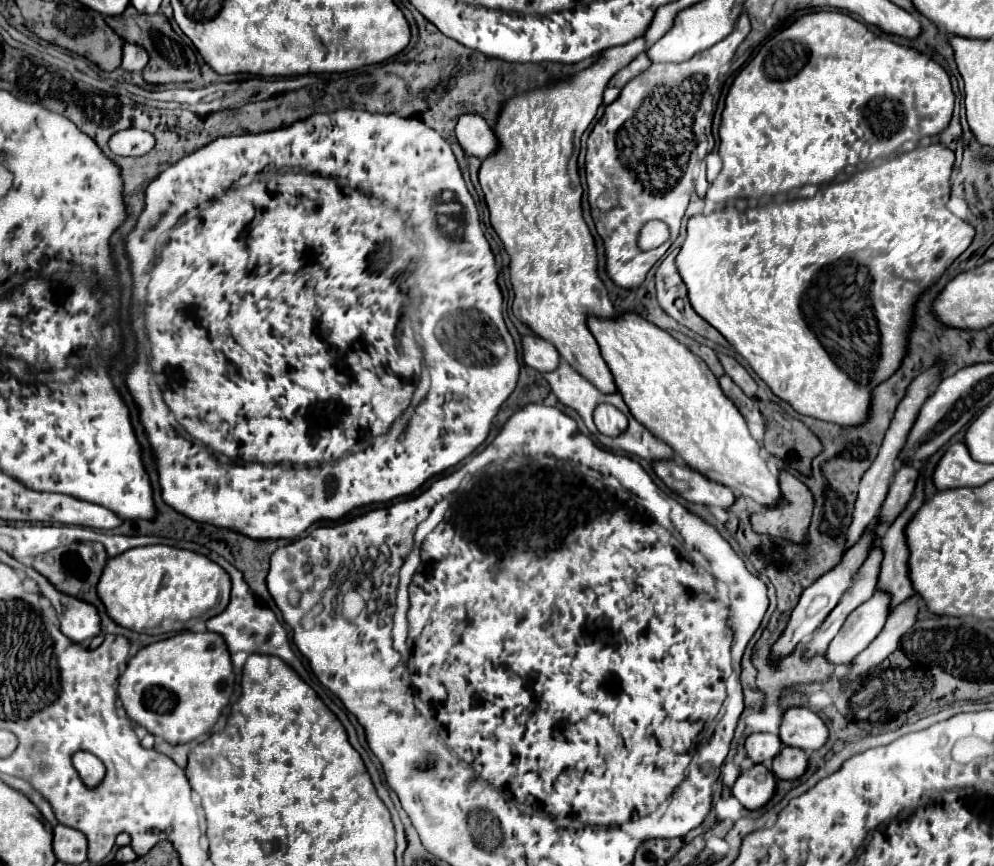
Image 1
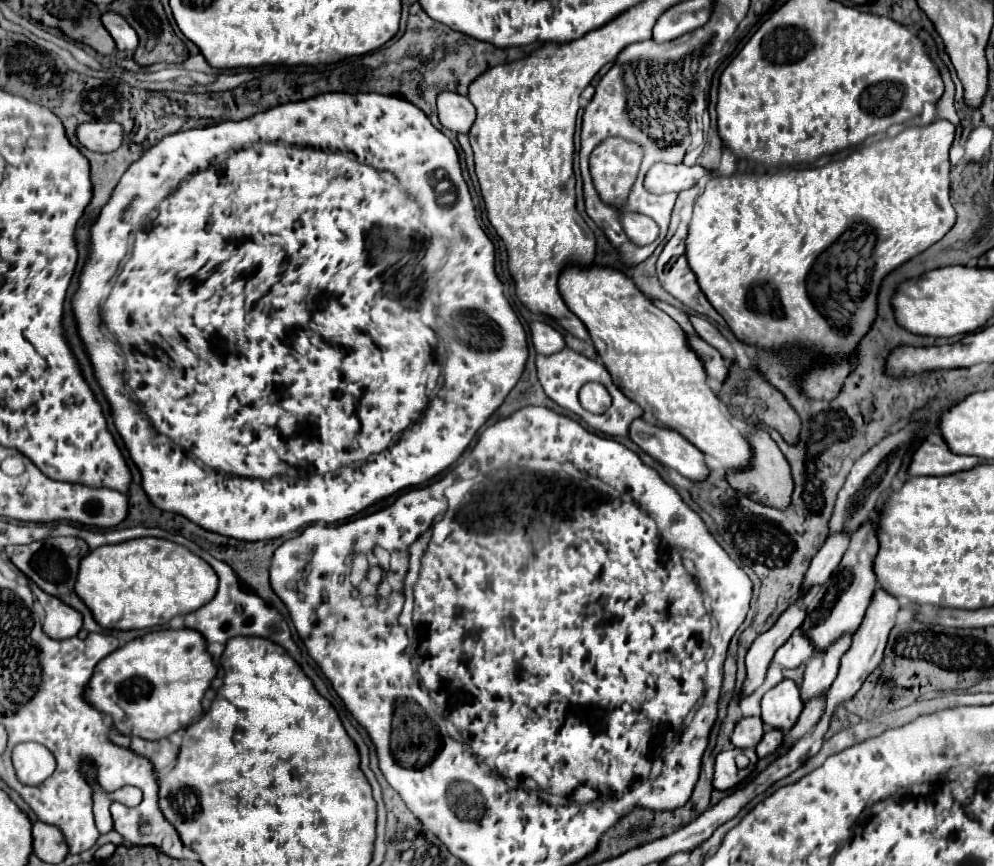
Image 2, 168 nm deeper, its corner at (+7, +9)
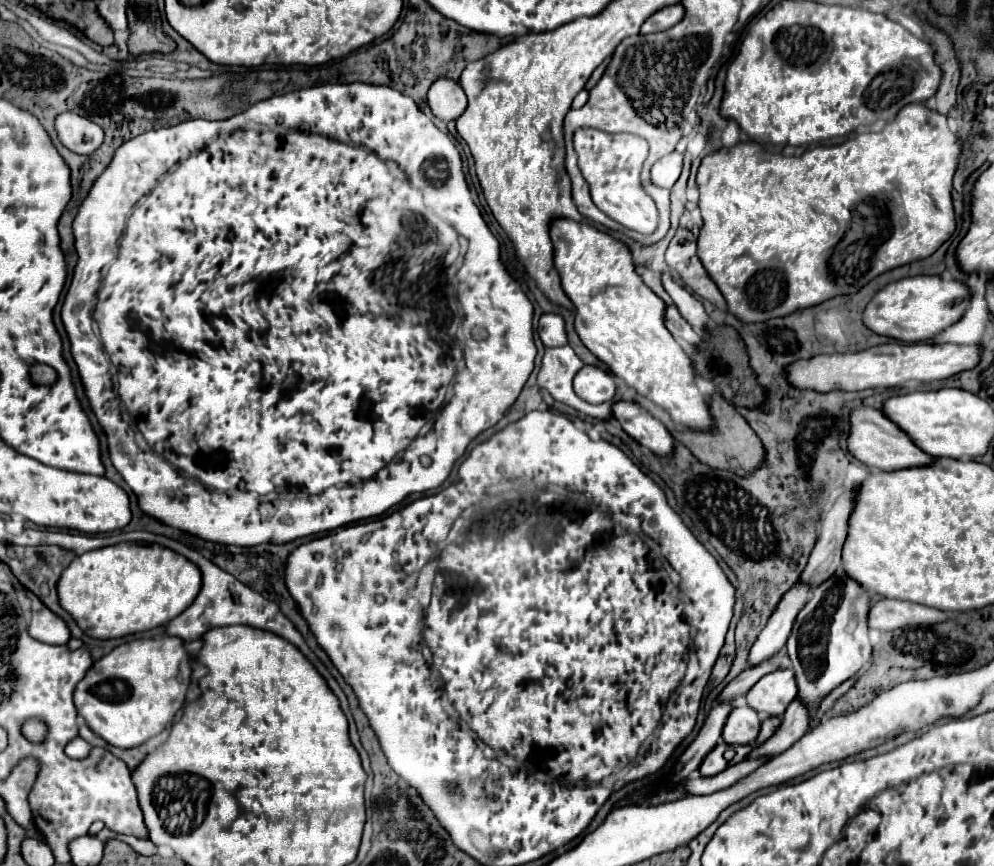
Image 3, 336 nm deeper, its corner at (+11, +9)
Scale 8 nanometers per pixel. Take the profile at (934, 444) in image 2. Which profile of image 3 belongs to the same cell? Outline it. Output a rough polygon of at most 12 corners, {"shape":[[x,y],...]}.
{"shape":[[872,406],[850,410],[848,452],[868,468],[930,464]]}

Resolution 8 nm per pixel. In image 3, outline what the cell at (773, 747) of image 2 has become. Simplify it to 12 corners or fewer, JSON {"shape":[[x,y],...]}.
{"shape":[[766,718],[762,722],[760,734],[756,744],[762,742],[774,734],[774,730],[780,726],[780,718]]}

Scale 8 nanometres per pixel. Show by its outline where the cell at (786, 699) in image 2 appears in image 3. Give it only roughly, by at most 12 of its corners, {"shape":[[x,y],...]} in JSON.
{"shape":[[794,672],[762,676],[746,694],[760,718],[782,716],[796,696]]}

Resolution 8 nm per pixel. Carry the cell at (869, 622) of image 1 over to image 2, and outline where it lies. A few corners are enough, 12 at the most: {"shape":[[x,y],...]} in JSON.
{"shape":[[842,634],[806,664],[802,698],[830,688],[852,644]]}

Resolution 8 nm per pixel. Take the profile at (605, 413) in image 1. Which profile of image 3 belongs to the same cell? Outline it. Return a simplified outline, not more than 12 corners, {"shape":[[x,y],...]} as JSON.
{"shape":[[586,364],[574,378],[574,392],[590,404],[610,402],[612,374]]}

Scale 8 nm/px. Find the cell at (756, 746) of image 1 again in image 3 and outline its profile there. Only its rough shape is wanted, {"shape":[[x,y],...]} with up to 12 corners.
{"shape":[[750,706],[734,708],[724,724],[726,744],[754,746],[760,718]]}

